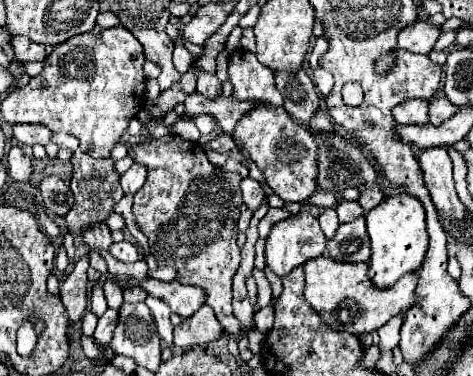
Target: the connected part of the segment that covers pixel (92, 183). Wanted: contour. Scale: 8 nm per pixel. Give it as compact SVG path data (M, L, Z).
M76 150L72 156L72 164L74 164L74 176L70 188L76 200L70 214L66 216L66 228L72 228L76 234L82 234L86 228L106 222L114 212L116 202L124 196L124 192L120 186L120 174L114 170L112 158L92 158L90 154Z

